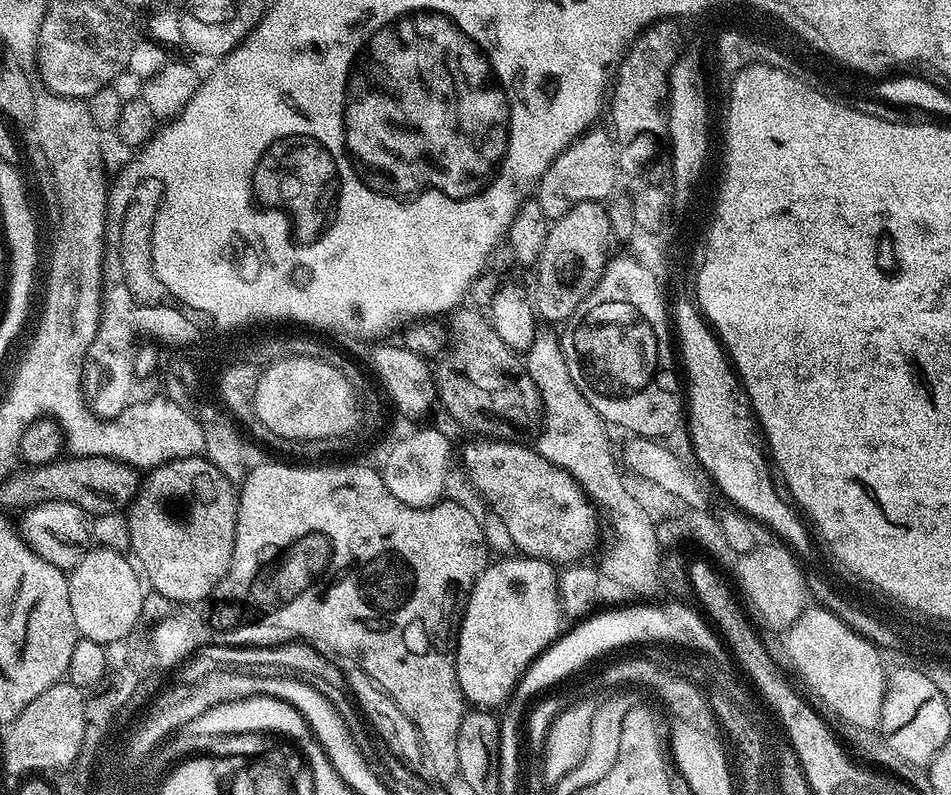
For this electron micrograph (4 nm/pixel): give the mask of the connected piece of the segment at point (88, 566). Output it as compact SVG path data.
M96 546L88 551L76 568L71 569L68 576L70 610L74 610L76 630L83 639L102 643L124 635L132 627L141 591L137 565L128 558L125 553Z

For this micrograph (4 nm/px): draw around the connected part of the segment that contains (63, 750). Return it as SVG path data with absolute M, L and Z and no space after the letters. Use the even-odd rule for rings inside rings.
M61 682L50 686L18 718L11 720L3 729L4 759L2 766L12 772L23 772L27 768L34 768L38 773L55 773L68 767L69 761L76 755L76 748L80 745L81 729L83 728L83 708L66 708L64 710L64 694L84 694L82 689Z

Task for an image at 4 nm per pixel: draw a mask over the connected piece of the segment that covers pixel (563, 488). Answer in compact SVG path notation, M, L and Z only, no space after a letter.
M477 437L462 448L466 478L492 503L509 538L520 547L517 549L538 560L558 560L560 564L579 561L596 528L596 516L589 497L572 476L559 467L550 467L531 447L523 448L523 443Z

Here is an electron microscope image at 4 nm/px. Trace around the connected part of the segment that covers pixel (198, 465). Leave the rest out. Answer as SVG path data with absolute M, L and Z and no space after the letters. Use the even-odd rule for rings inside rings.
M203 455L187 456L186 462L170 460L170 466L159 464L145 476L126 508L131 551L136 552L134 556L138 562L146 562L144 569L150 570L150 582L158 594L168 599L180 600L182 603L207 601L215 593L220 579L228 573L232 561L236 541L237 489ZM190 478L194 478L194 504L190 506L194 508L196 524L182 526L176 522L162 522L154 518L154 506L164 506L166 502L168 506L172 506L170 500L174 494L192 488ZM224 496L228 496L228 502ZM226 510L228 524L222 524L222 518L226 518ZM214 516L216 520L220 520L220 524L212 524Z

